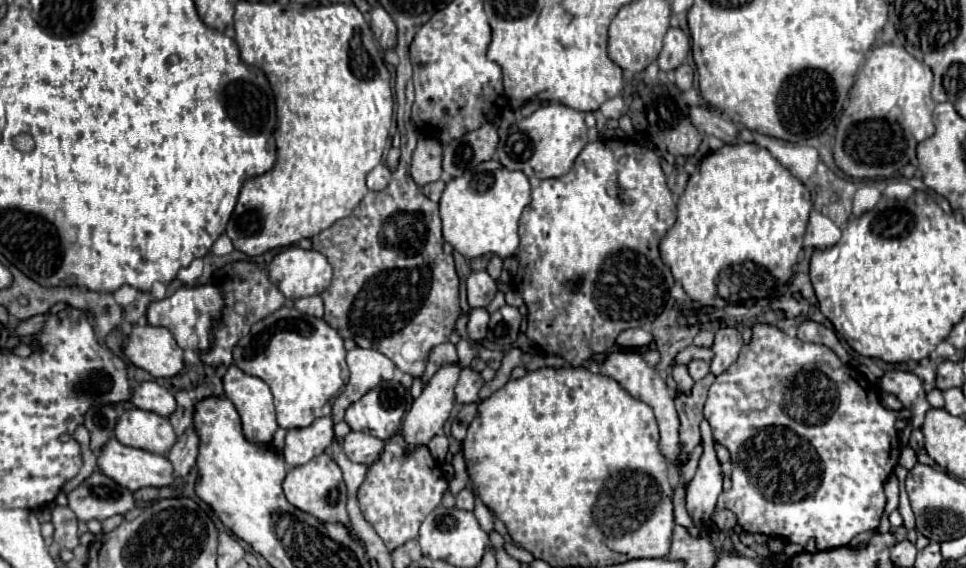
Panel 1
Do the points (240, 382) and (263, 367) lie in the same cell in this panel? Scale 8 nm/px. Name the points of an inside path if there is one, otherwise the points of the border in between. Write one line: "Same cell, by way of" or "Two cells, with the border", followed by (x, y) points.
Two cells, with the border (232, 364), (237, 365), (241, 371), (249, 375), (259, 377), (259, 379), (262, 379), (269, 385), (273, 394), (276, 420), (279, 428)

